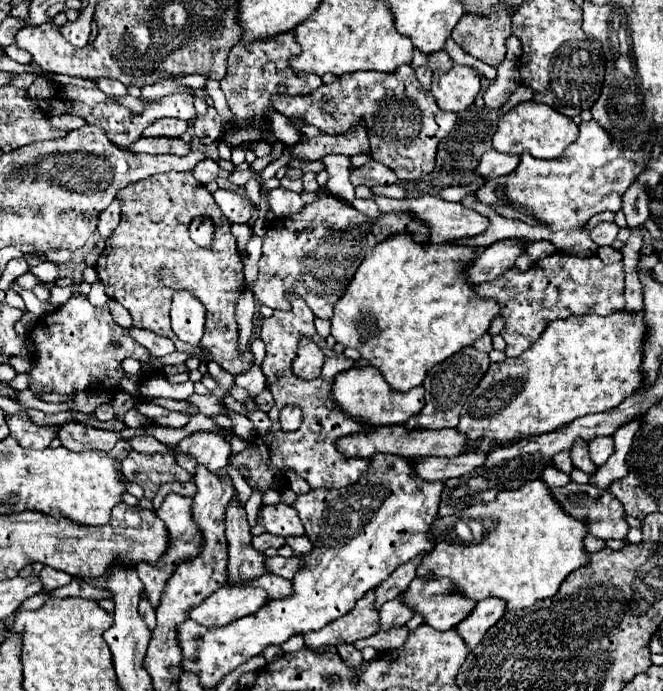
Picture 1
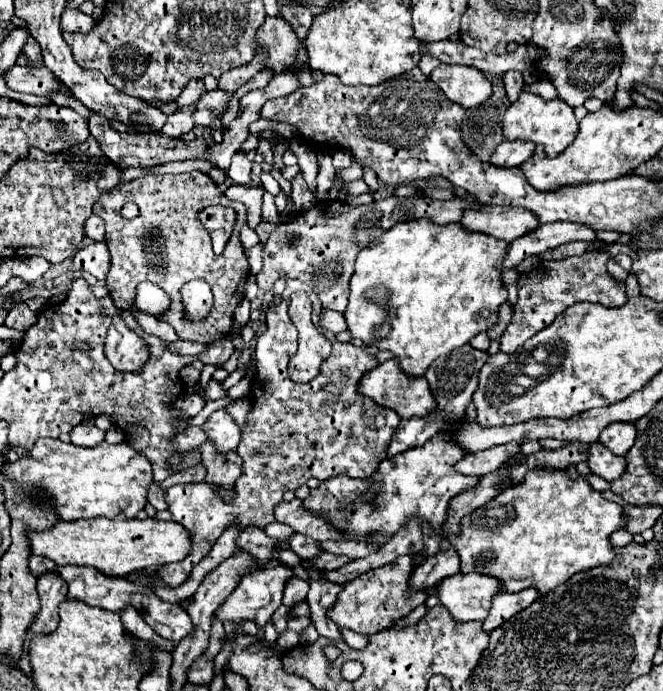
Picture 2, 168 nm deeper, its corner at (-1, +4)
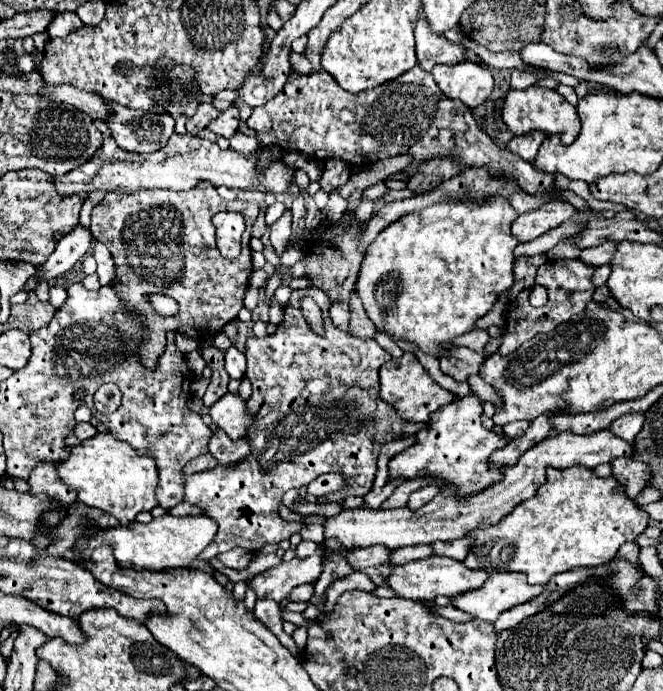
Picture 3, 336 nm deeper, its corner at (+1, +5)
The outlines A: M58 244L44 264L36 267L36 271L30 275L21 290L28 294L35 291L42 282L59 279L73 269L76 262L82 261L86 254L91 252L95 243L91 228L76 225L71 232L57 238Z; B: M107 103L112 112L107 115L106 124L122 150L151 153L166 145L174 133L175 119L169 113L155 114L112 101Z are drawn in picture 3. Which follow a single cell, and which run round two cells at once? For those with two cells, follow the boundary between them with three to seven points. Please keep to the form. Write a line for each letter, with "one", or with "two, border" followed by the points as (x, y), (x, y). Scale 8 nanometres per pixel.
A: one
B: one

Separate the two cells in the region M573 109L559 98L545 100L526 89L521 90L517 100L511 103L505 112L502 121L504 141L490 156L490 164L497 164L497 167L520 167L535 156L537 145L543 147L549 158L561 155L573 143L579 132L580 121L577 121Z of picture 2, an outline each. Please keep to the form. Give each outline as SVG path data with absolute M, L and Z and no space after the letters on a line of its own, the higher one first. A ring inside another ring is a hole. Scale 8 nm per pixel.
M526 89L521 90L517 100L511 103L505 112L502 121L504 140L533 142L533 144L542 146L549 158L557 157L573 143L578 135L580 121L577 121L573 109L559 98L545 100Z
M504 140L495 148L489 162L497 167L520 167L535 156L536 146L533 142Z

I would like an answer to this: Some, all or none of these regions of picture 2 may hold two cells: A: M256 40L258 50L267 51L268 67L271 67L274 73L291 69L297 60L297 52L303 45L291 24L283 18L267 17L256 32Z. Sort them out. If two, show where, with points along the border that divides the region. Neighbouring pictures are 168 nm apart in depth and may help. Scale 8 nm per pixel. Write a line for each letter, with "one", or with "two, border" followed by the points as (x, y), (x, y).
A: one

